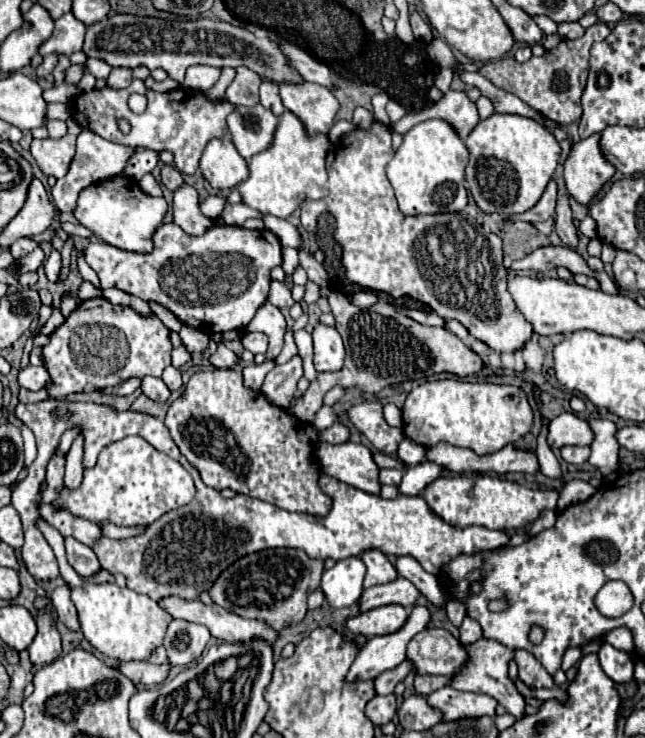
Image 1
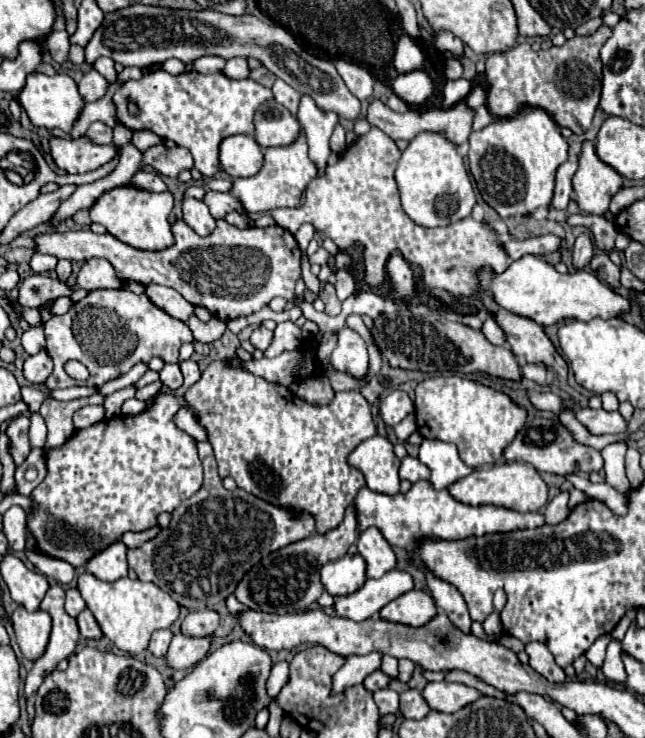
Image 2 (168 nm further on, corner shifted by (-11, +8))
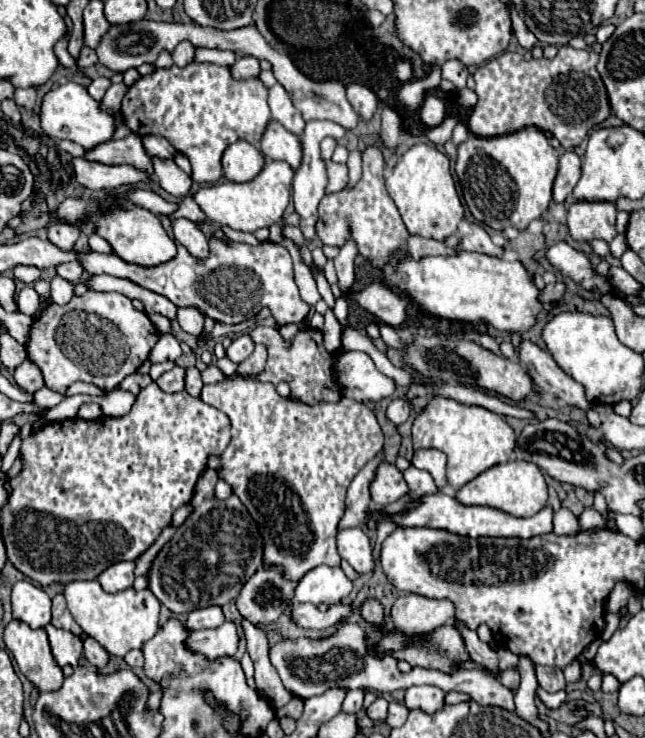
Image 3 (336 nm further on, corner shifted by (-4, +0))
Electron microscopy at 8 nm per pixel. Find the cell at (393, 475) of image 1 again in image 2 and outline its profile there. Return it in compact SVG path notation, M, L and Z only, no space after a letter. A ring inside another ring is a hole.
M406 456L406 458L400 462L400 478L402 478L402 480L418 482L418 480L426 480L428 476L430 476L430 470L428 470L418 458Z

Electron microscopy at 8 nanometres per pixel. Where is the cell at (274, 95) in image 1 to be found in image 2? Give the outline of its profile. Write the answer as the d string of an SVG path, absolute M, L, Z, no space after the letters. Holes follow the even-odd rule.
M276 78L274 86L272 86L272 92L274 92L276 102L280 102L282 106L286 106L286 108L292 112L292 116L296 116L296 112L298 112L300 92L296 92L290 84L286 84L286 82L280 80L280 78Z

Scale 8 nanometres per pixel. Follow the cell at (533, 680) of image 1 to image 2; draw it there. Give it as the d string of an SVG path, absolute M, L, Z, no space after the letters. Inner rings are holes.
M530 642L526 646L526 654L530 656L530 666L538 674L542 674L546 680L550 680L550 682L564 682L566 680L564 670L560 666L556 666L554 656L548 650L546 644L542 644L542 642Z

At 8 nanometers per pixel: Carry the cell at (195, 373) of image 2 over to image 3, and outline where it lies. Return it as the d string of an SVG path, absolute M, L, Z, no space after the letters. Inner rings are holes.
M187 368L187 376L185 376L185 390L191 396L199 396L203 388L203 380L201 380L201 372L197 368Z

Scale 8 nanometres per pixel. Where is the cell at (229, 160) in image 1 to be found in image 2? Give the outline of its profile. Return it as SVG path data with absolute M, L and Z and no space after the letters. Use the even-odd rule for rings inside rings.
M236 134L224 138L220 144L222 170L234 180L258 174L262 162L264 162L264 154L258 142L254 140L254 136Z

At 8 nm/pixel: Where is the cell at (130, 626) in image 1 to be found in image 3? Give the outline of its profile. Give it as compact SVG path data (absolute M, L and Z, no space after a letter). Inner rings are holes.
M97 580L69 582L63 588L67 608L85 630L87 636L95 638L111 656L125 656L133 648L141 648L159 630L159 600L149 590L127 588L117 594L107 594Z

